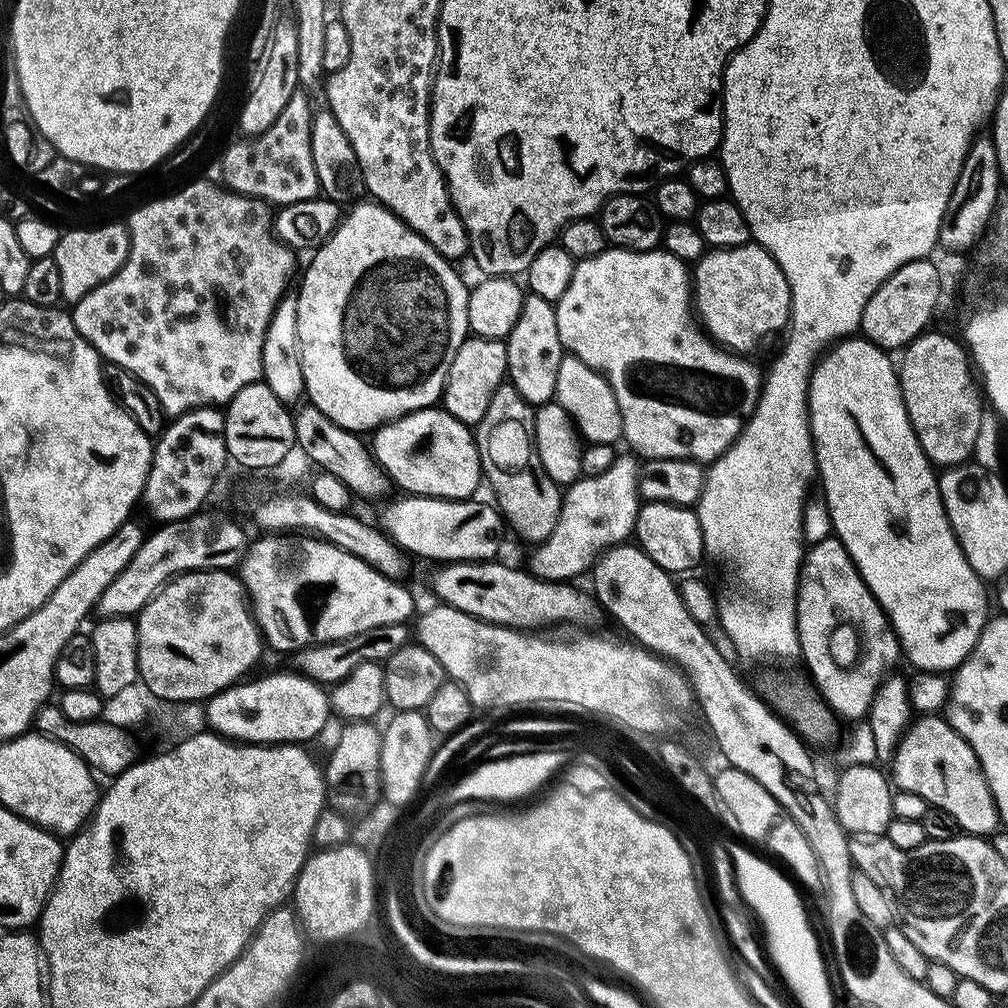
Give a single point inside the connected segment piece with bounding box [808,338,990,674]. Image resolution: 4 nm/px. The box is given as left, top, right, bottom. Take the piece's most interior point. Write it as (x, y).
(884, 496)

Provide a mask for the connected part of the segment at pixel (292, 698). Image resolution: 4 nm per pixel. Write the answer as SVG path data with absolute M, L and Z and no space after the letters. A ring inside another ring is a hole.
M289 670L289 672L280 672L277 676L264 676L261 680L257 678L249 679L247 682L241 682L234 688L228 688L224 692L219 692L217 696L212 697L207 701L207 727L211 729L217 736L222 736L226 740L233 742L239 742L241 744L258 744L261 746L308 746L311 745L311 740L316 740L324 731L328 728L328 719L333 719L334 713L332 710L332 701L329 693L326 691L325 685L315 684L310 678L300 675L295 670Z

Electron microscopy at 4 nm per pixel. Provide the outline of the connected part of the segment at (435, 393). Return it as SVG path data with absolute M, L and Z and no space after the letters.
M360 202L351 209L352 213L348 212L346 218L342 219L338 229L329 238L318 251L315 253L316 256L312 260L312 265L308 268L308 273L304 276L304 285L298 290L298 334L302 338L302 366L304 367L304 373L306 374L306 396L310 401L310 404L317 407L327 418L330 418L331 422L336 423L344 431L365 434L375 433L377 430L384 427L386 424L391 424L394 420L400 420L403 416L409 416L415 412L421 412L427 408L435 408L444 399L444 387L448 381L448 375L450 374L450 366L454 366L454 358L458 358L458 350L462 350L462 346L470 338L468 330L468 297L470 295L469 285L464 285L464 280L455 272L453 261L448 260L442 254L438 254L438 250L434 246L430 246L430 242L426 242L421 238L417 232L410 230L404 225L396 215L389 210L389 208L383 208L380 204L375 202Z

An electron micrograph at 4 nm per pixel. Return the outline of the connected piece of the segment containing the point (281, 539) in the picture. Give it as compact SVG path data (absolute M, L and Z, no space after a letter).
M300 534L265 535L260 539L264 540L257 544L255 541L249 547L238 575L244 582L256 622L271 651L273 648L280 654L290 654L290 646L302 640L302 608L298 606L298 600L294 600L302 592L302 586L338 580L338 590L332 596L332 602L330 594L326 594L326 620L322 620L320 626L320 638L332 638L332 644L382 626L408 624L411 616L417 615L416 600L403 588L403 583L384 577L336 545L312 538L312 546L308 546L308 538Z

